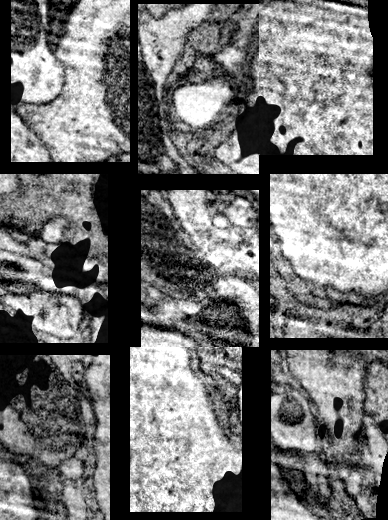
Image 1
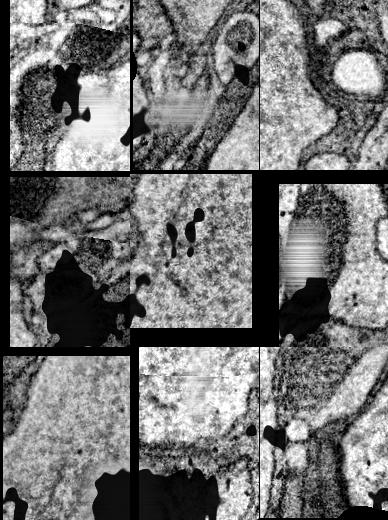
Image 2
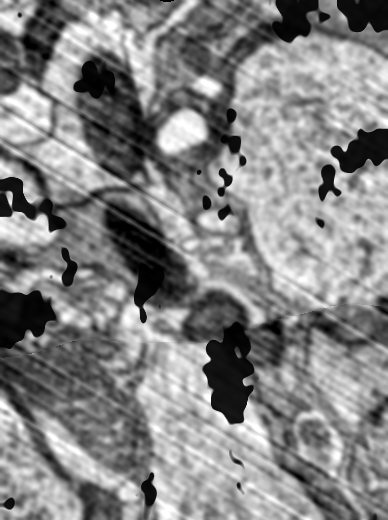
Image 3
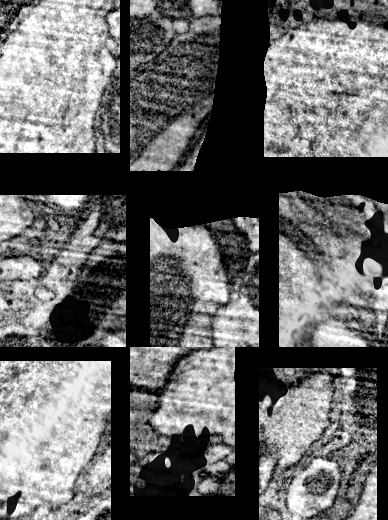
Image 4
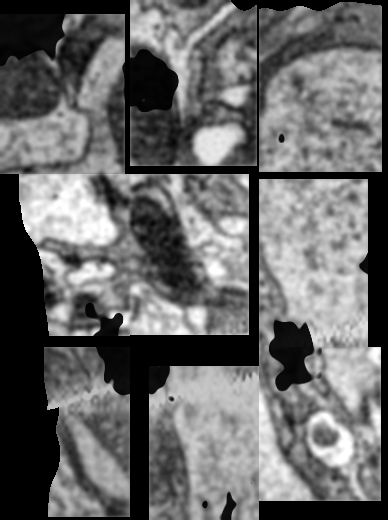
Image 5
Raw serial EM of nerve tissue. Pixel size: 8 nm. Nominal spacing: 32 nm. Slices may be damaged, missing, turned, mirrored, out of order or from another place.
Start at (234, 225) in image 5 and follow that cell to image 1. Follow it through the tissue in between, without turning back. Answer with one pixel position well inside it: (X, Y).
(240, 212)

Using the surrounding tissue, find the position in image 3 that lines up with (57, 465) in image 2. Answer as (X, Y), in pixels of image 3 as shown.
(242, 507)

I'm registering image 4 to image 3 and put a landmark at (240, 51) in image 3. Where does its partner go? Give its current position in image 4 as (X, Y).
(306, 249)

